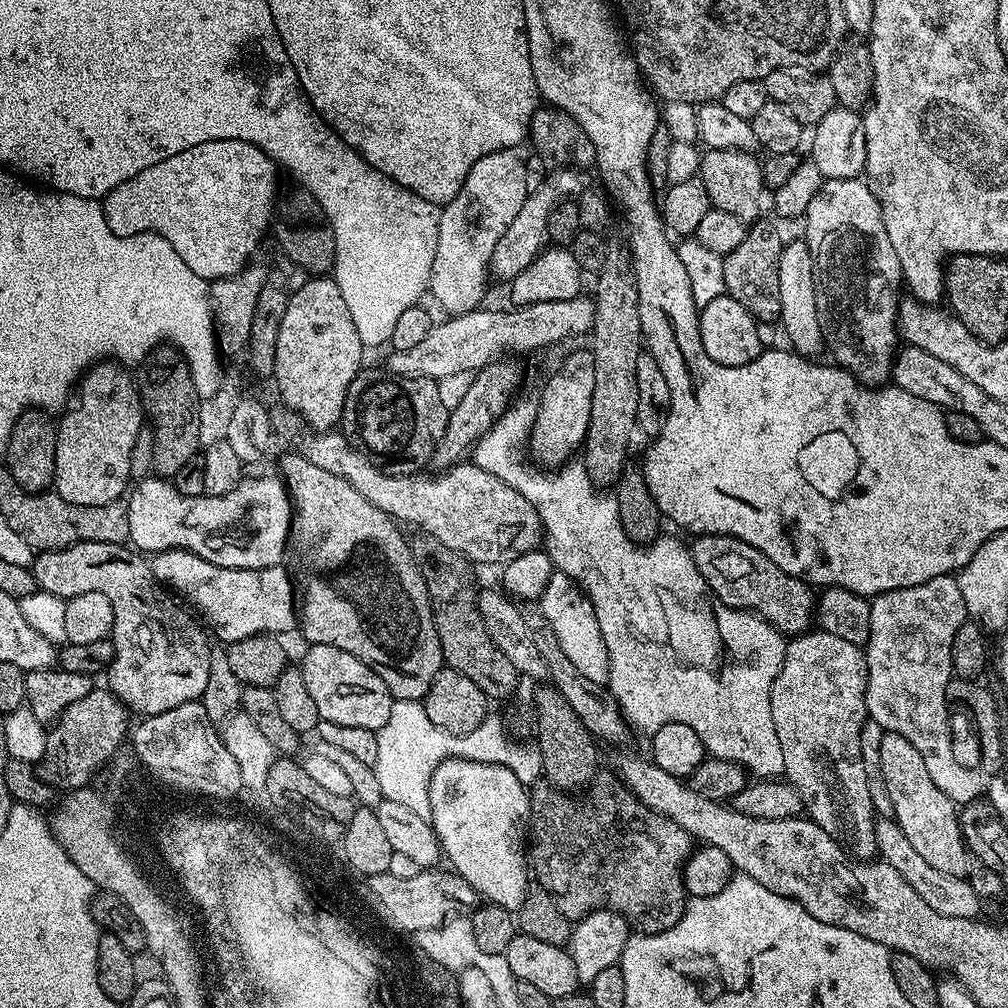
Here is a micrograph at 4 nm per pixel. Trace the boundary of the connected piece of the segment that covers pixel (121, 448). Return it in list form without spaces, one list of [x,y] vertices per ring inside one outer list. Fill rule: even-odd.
[[[119,362],[93,364],[78,381],[78,399],[59,417],[54,490],[66,502],[106,506],[106,502],[121,499],[129,491],[130,453],[146,417],[137,381],[128,372]]]

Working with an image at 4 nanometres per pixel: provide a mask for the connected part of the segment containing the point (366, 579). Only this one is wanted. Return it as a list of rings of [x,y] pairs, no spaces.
[[[298,454],[291,455],[281,462],[279,472],[294,505],[290,540],[300,548],[312,544],[312,553],[308,556],[312,573],[304,584],[304,605],[298,608],[299,631],[304,631],[309,645],[338,646],[338,650],[346,650],[346,654],[354,654],[354,658],[366,662],[366,666],[386,682],[393,701],[423,701],[430,682],[434,682],[434,674],[438,674],[445,663],[438,630],[432,621],[426,582],[412,556],[409,541],[404,541],[400,533],[401,525],[367,498],[362,498],[346,478],[321,470]]]

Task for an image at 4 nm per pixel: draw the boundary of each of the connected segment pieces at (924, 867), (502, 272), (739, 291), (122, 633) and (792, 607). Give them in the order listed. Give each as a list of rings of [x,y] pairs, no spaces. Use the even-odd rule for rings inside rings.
[[[877,819],[876,851],[879,859],[883,863],[894,866],[894,870],[898,870],[898,874],[902,874],[902,878],[906,878],[906,882],[910,882],[910,886],[914,886],[914,890],[918,890],[921,898],[932,909],[938,910],[938,914],[950,914],[950,918],[973,918],[979,913],[976,911],[982,904],[982,898],[976,893],[974,886],[970,886],[968,879],[942,874],[942,870],[934,870],[934,866],[930,866],[930,862],[926,862],[926,858],[922,858],[922,854],[918,854],[918,850],[914,850],[914,846],[910,846],[906,834],[902,834],[902,830],[896,825],[895,820]]]
[[[571,166],[567,168],[553,167],[549,172],[552,173],[545,178],[544,184],[538,185],[537,188],[535,185],[529,191],[526,202],[522,202],[522,210],[518,210],[518,214],[514,214],[510,226],[504,231],[502,238],[498,238],[490,265],[491,275],[495,279],[497,276],[504,282],[511,282],[516,275],[534,262],[548,240],[548,219],[554,210],[554,206],[565,198],[579,196],[585,188],[589,187],[589,173],[585,169]]]
[[[761,218],[752,221],[746,238],[742,238],[740,245],[724,257],[725,293],[742,302],[758,322],[779,321],[782,310],[782,297],[778,295],[778,258],[782,258],[786,240],[780,237],[780,228],[775,224],[777,221],[772,220]]]
[[[86,542],[69,548],[41,551],[33,559],[31,569],[39,591],[54,594],[65,602],[74,599],[76,595],[86,594],[87,591],[101,591],[110,598],[114,608],[114,622],[110,633],[114,654],[111,664],[106,668],[106,684],[125,708],[133,713],[140,712],[141,717],[157,716],[166,710],[174,710],[174,706],[182,706],[203,697],[206,678],[210,678],[210,643],[204,637],[203,630],[192,621],[191,614],[183,612],[167,596],[168,592],[152,572],[151,563],[139,551],[124,544]]]
[[[700,534],[695,537],[696,541],[691,541],[690,551],[694,558],[694,566],[698,566],[698,574],[708,583],[708,591],[716,597],[717,601],[725,604],[728,608],[740,608],[744,612],[755,612],[763,618],[766,623],[773,624],[774,627],[785,637],[791,638],[807,632],[814,624],[814,593],[809,585],[797,576],[786,574],[762,550],[750,546],[733,536],[722,536],[719,534]]]

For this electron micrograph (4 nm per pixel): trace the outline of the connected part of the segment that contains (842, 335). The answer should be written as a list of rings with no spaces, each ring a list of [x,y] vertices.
[[[834,177],[825,179],[824,185],[810,198],[810,206],[802,217],[804,232],[802,238],[810,246],[814,258],[814,294],[818,302],[820,329],[824,331],[827,351],[832,351],[831,359],[861,384],[884,386],[892,374],[892,362],[898,351],[898,317],[902,299],[904,275],[890,243],[890,234],[882,222],[880,203],[872,189],[863,179],[854,177]]]

